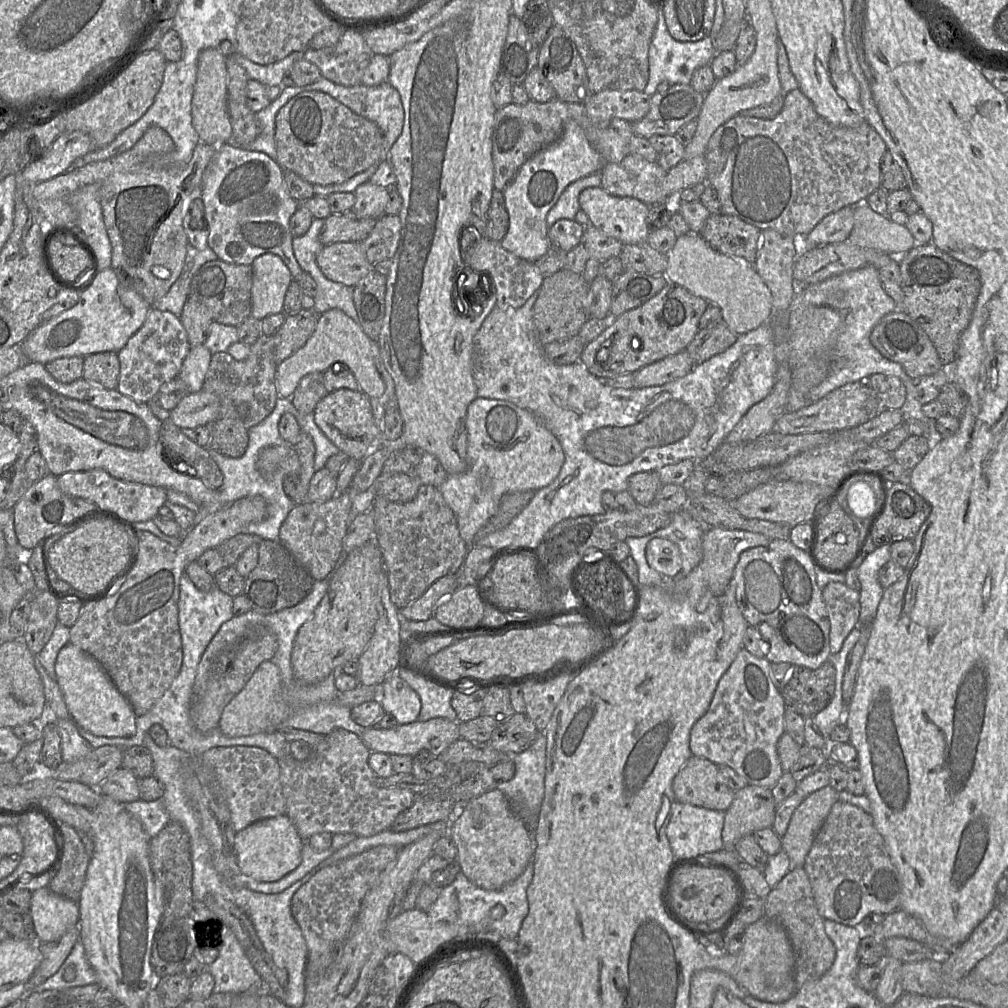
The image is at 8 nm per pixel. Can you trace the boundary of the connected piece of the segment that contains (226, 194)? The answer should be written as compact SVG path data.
M225 143L217 147L216 153L207 166L201 183L202 199L207 219L208 246L218 258L232 264L251 265L260 255L274 253L289 268L293 280L304 271L298 264L292 247L290 218L299 202L291 197L283 180L283 169L264 152L245 149L235 143Z

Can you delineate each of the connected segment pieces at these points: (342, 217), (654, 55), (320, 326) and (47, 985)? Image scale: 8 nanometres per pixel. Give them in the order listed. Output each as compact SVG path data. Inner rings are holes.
M353 211L342 214L331 213L324 220L320 235L324 245L336 242L362 242L377 223L375 218L363 218Z
M658 9L658 21L648 52L649 78L643 91L652 96L657 92L658 85L663 81L670 85L690 84L695 70L709 65L714 56L715 51L711 37L706 36L693 42L679 41L673 38L667 29L662 11Z
M337 308L319 314L316 329L305 345L278 364L276 373L278 395L290 399L304 376L333 369L335 363L345 364L352 371L360 391L368 398L385 400L386 385L373 356L372 340L363 331L358 321Z
M79 939L59 970L38 983L36 989L65 991L95 983L97 983L97 975L89 964L84 946Z

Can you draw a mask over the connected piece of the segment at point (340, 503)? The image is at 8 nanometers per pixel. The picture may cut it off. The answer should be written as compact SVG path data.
M349 489L323 503L305 501L290 511L280 527L281 544L316 581L328 580L337 567L343 550L343 540L352 521L351 501Z

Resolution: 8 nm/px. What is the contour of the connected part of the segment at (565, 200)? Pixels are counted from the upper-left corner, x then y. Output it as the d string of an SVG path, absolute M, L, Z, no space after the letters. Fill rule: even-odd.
M601 172L578 179L565 188L547 214L547 228L549 229L560 219L575 220L576 214L580 210L579 195L589 187L601 187Z

